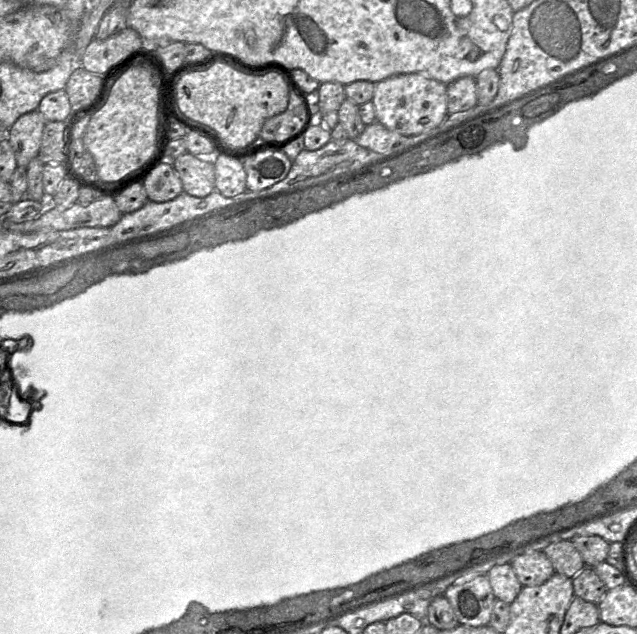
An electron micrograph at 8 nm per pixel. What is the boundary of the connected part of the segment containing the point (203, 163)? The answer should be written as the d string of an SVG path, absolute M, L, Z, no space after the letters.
M188 151L171 162L183 187L194 197L206 197L215 190L213 157L196 156Z

